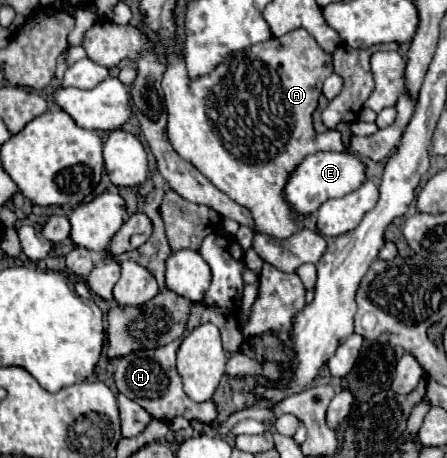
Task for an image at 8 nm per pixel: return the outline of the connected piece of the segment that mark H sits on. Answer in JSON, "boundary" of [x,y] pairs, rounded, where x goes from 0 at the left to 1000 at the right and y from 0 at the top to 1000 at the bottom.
{"boundary":[[[403,742],[380,747],[376,755],[349,760],[349,764],[318,764],[318,769],[295,769],[286,777],[273,777],[255,786],[260,795],[260,847],[309,878],[340,913],[380,921],[389,908],[412,908],[421,917],[443,913],[452,921],[474,921],[483,913],[483,886],[474,878],[452,878],[438,882],[430,878],[412,852],[407,852],[407,830],[403,817],[394,812],[394,764],[398,764]]]}

